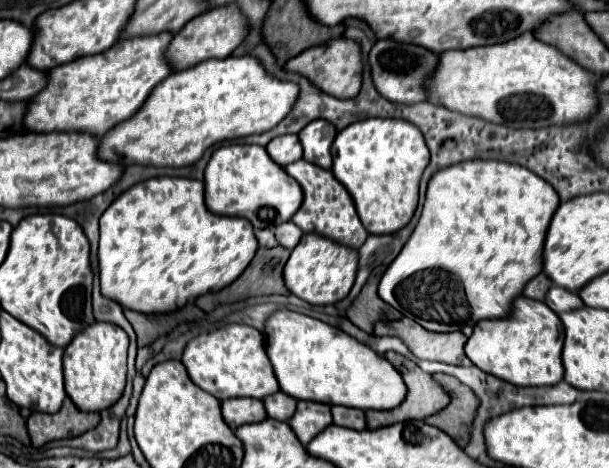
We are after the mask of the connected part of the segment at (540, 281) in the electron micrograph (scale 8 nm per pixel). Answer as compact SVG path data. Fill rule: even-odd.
M540 272L536 278L532 278L528 284L526 284L526 288L524 288L524 296L526 298L534 298L534 300L544 300L544 296L546 296L546 292L548 292L548 288L552 286L552 280L544 274L544 272Z

